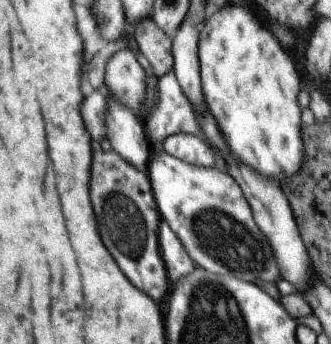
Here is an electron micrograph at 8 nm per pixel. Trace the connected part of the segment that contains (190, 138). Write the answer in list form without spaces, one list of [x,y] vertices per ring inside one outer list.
[[[196,134],[171,135],[159,147],[172,157],[195,166],[209,168],[216,165],[216,157],[210,144]]]

